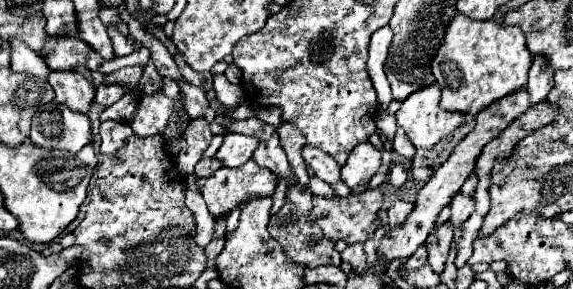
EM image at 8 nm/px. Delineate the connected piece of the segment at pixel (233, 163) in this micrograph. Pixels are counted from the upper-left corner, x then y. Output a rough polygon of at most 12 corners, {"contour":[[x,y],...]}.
{"contour":[[226,133],[216,157],[226,167],[240,167],[260,141]]}

